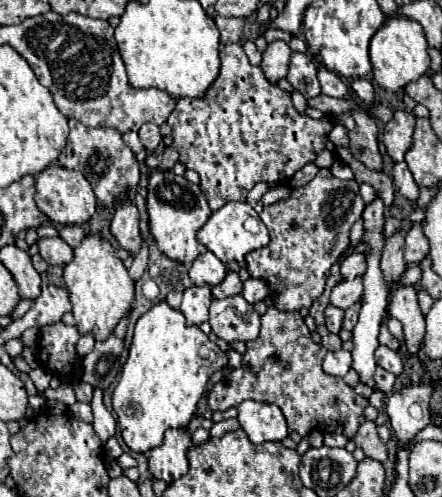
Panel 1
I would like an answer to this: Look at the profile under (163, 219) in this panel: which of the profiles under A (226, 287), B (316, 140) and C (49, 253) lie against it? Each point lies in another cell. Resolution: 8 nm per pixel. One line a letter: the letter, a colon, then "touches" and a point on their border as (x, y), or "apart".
A: apart
B: touches (205, 198)
C: apart

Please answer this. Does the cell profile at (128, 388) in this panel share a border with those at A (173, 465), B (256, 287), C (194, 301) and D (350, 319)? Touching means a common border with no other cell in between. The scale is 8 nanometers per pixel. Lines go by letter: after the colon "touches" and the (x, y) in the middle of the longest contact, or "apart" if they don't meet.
A: touches (163, 436)
B: apart
C: touches (185, 319)
D: apart

